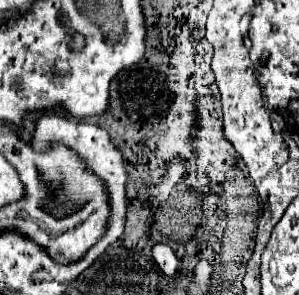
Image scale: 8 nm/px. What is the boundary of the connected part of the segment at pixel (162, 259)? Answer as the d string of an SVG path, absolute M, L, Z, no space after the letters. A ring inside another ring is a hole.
M157 243L157 245L153 247L153 259L155 259L155 263L159 265L159 269L161 269L167 277L173 277L173 275L177 273L179 259L175 257L175 253L171 251L169 245Z

